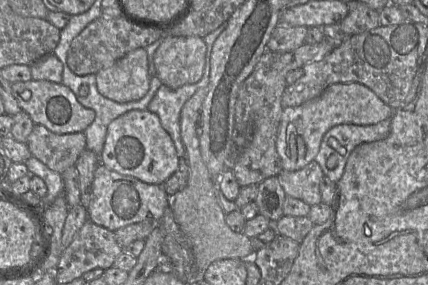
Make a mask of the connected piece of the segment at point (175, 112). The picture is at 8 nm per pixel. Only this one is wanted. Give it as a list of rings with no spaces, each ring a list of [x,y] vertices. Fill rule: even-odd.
[[[223,24],[203,38],[207,45],[207,53],[202,78],[194,84],[184,85],[177,89],[162,84],[147,106],[147,110],[158,115],[162,126],[171,136],[179,157],[186,158],[186,148],[182,141],[180,126],[182,107],[195,92],[209,85],[213,44],[225,27],[226,24]]]

